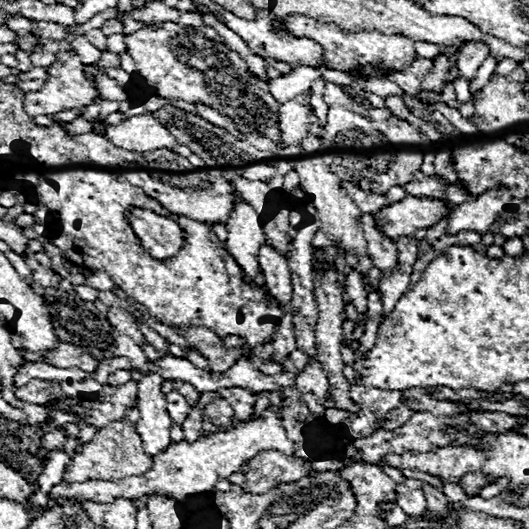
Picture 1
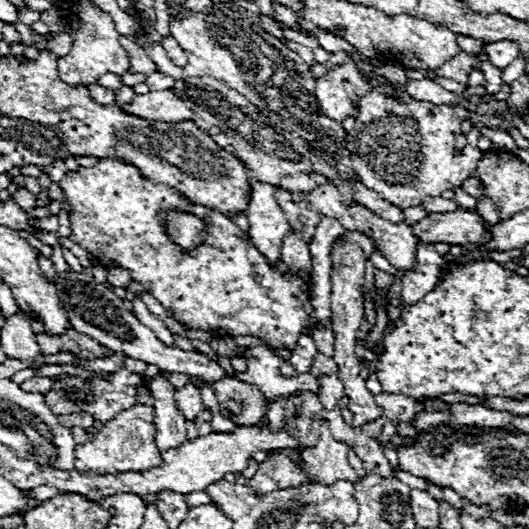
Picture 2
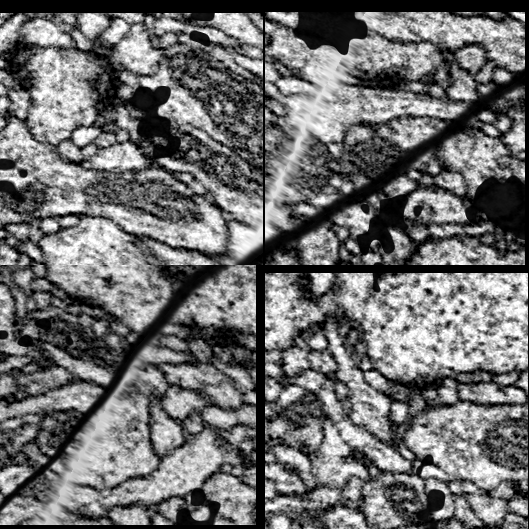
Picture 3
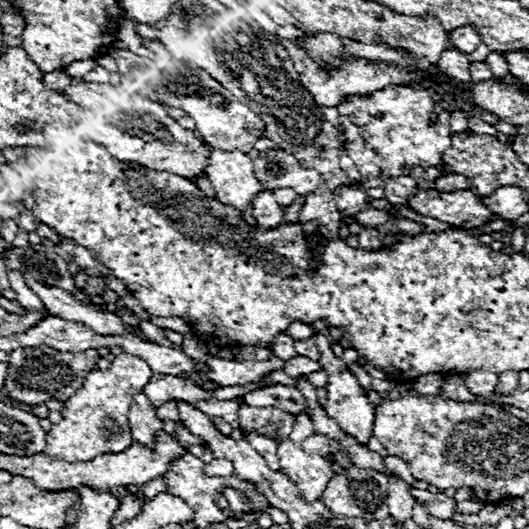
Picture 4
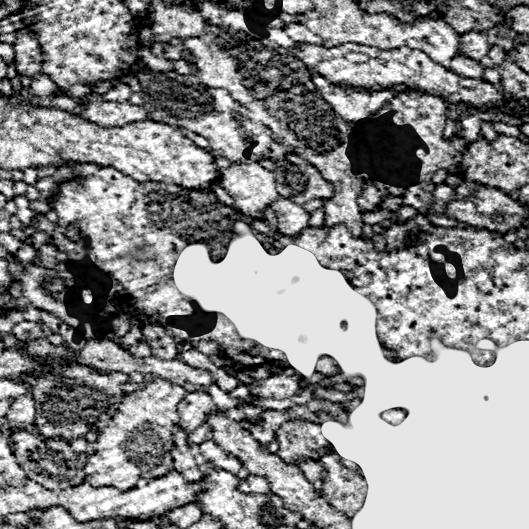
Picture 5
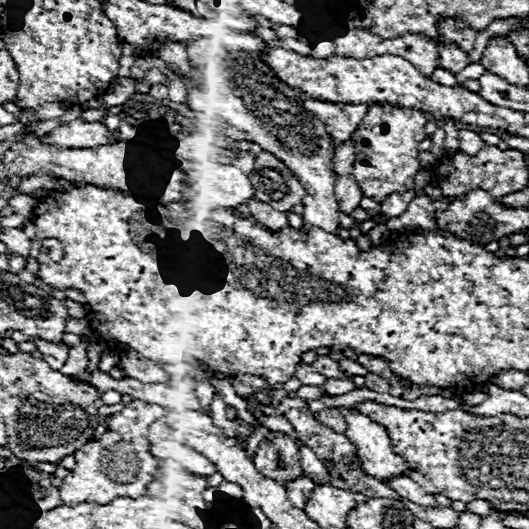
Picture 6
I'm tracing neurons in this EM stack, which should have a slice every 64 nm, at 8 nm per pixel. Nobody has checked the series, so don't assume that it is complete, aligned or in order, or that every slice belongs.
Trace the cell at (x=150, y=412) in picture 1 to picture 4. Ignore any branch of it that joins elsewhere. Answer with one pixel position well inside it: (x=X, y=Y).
(x=144, y=423)

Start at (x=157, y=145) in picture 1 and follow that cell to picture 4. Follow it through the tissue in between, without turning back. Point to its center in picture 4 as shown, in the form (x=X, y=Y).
(x=90, y=95)

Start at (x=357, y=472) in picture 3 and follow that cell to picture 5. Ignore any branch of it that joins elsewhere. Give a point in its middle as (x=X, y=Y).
(x=348, y=492)

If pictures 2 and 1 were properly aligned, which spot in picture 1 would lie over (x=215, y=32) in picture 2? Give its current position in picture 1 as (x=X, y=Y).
(x=180, y=52)

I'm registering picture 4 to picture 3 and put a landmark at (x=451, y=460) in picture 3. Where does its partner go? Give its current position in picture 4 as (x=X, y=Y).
(x=416, y=455)

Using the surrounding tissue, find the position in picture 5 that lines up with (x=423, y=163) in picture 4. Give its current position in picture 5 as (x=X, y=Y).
(x=443, y=167)

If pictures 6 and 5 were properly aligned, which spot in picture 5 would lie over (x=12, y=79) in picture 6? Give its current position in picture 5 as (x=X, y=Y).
(x=32, y=60)

